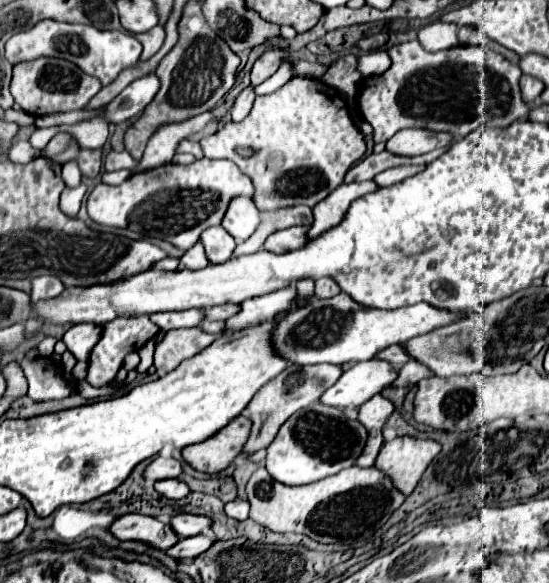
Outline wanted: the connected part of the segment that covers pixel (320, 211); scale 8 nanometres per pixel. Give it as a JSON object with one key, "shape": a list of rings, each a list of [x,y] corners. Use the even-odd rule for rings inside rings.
{"shape":[[[360,181],[360,183],[342,183],[340,187],[336,187],[336,191],[332,191],[324,201],[320,201],[320,205],[314,207],[314,223],[312,229],[308,233],[310,239],[320,237],[322,233],[326,233],[328,229],[340,225],[340,221],[344,219],[344,213],[348,211],[350,203],[366,193],[376,191],[378,185],[374,181]]]}

